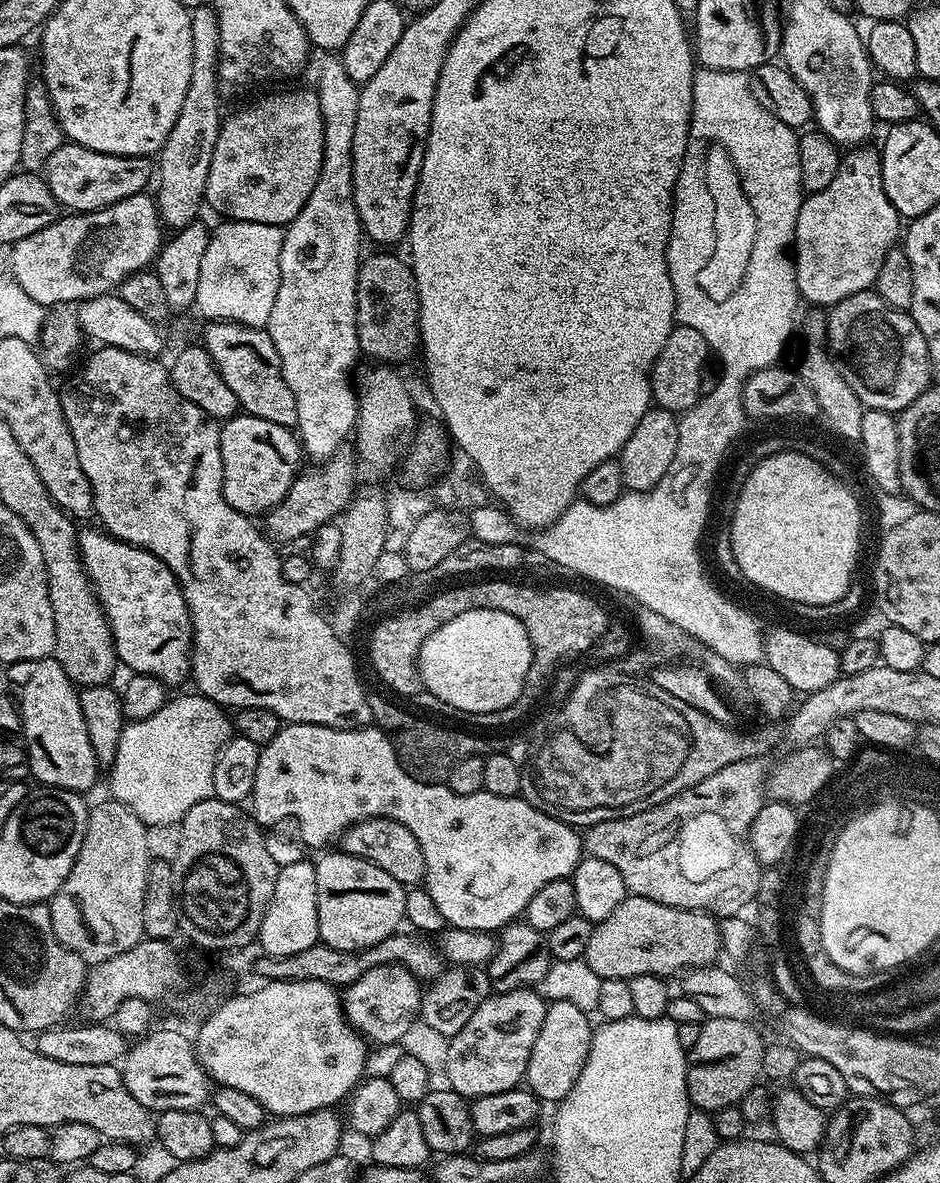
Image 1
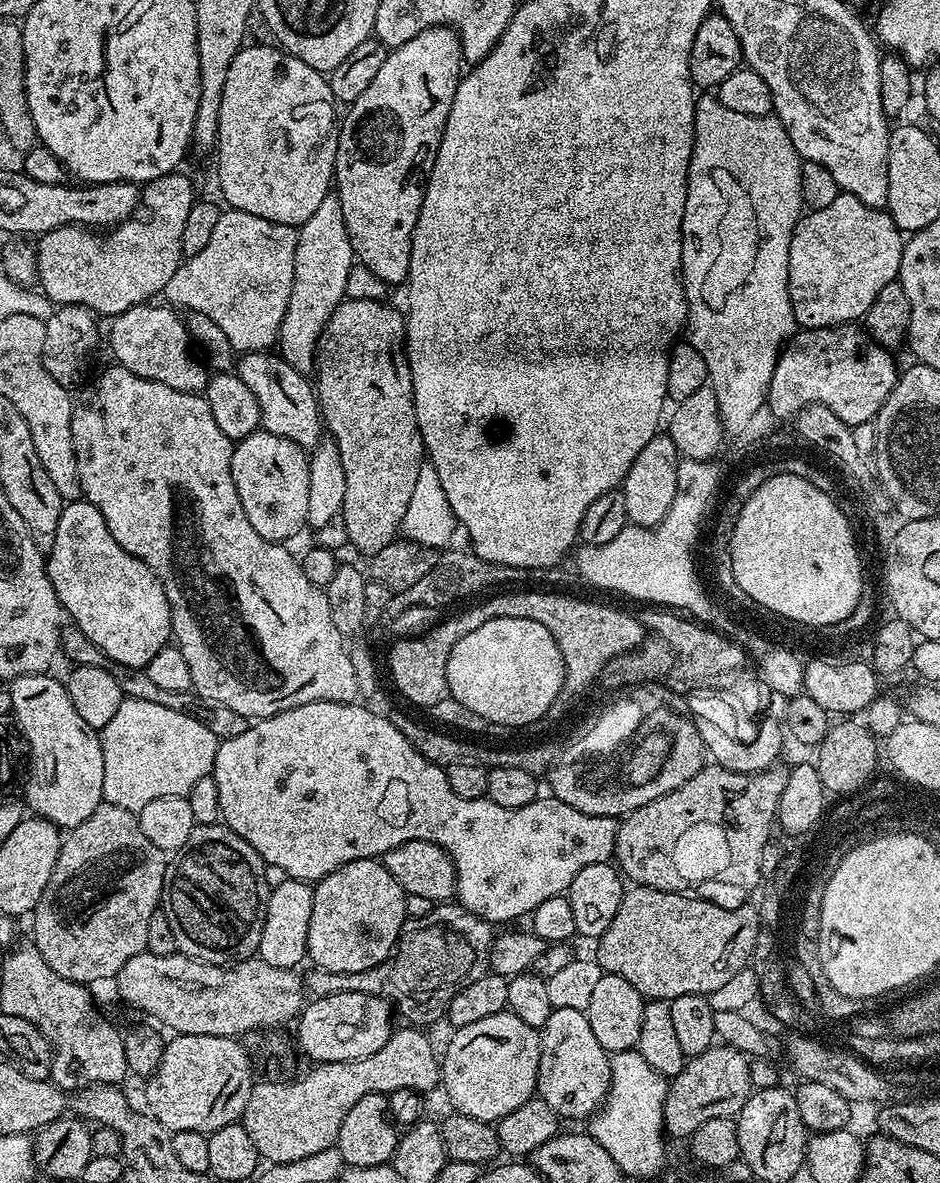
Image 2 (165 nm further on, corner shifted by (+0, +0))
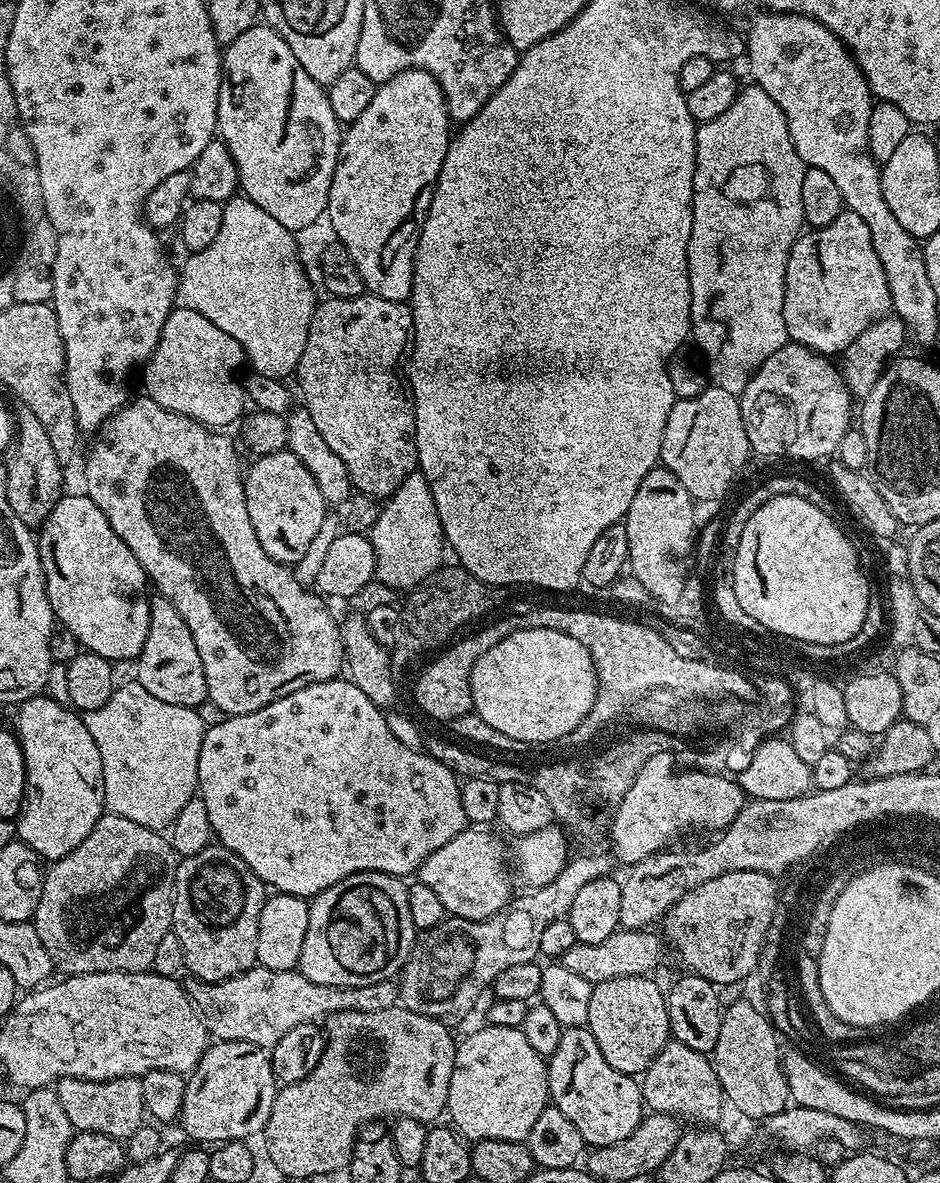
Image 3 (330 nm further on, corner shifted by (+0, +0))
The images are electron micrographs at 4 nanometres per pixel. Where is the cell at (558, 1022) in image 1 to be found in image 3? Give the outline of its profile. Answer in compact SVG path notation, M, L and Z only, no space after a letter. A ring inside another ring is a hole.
M587 1026L564 1028L562 1038L558 1038L558 1050L547 1057L546 1063L551 1107L562 1110L562 1114L570 1118L585 1145L592 1148L614 1146L614 1142L622 1142L622 1138L634 1134L646 1115L640 1080L614 1070L614 1066L602 1058L602 1050L598 1050L598 1042L594 1042L594 1034Z

